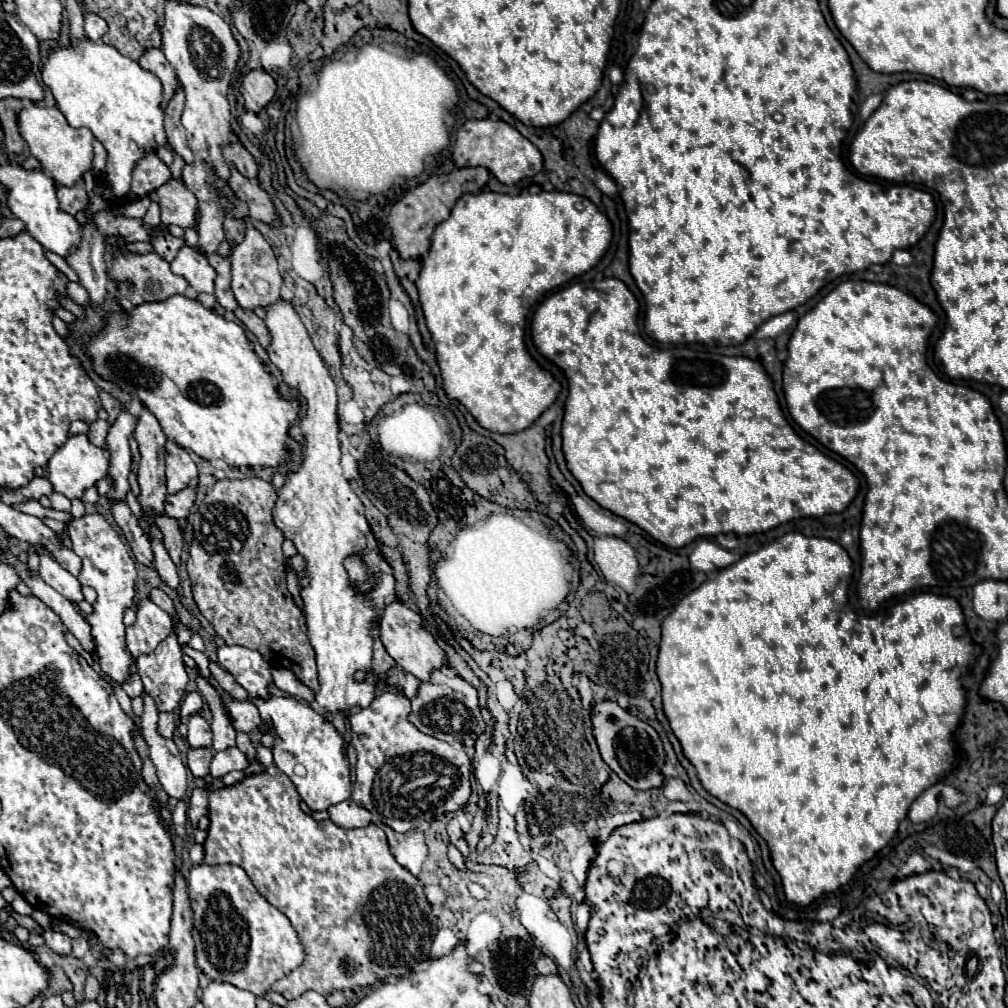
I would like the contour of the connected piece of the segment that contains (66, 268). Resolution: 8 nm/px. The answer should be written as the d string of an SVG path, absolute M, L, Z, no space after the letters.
M46 251L46 257L48 257L48 259L50 259L50 263L52 263L52 265L56 265L56 267L58 267L58 269L60 269L60 271L70 279L70 281L78 281L78 275L70 269L70 265L68 265L62 257L56 257L56 253L48 253L48 251Z

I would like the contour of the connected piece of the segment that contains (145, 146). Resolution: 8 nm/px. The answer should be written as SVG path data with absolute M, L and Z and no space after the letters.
M82 39L68 49L54 51L48 57L48 61L44 63L44 69L42 69L42 81L44 81L44 85L48 85L52 89L54 99L56 99L56 107L64 113L68 123L72 127L88 127L94 133L94 137L106 147L108 161L106 161L104 173L106 173L108 183L102 191L102 199L106 201L106 211L110 211L112 215L122 215L122 207L118 203L130 191L132 171L134 171L136 163L144 155L156 151L158 147L168 145L164 123L162 123L164 109L160 107L160 103L162 103L160 79L154 73L142 69L130 57L124 57L122 53L118 53L114 47L104 45L104 43L94 43L90 39Z

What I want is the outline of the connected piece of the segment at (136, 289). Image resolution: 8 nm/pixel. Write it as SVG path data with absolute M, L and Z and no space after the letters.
M156 253L128 257L128 261L112 261L112 255L110 255L108 257L108 275L110 277L120 277L120 281L124 281L124 277L132 277L132 289L128 289L128 285L118 285L118 291L124 297L128 297L134 305L164 301L164 299L168 299L172 295L184 295L188 291L188 281L184 277L180 277L180 275L174 275L170 271L170 263L164 261Z

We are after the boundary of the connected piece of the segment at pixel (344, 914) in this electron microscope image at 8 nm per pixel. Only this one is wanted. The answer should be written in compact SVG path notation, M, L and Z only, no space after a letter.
M262 771L262 773L254 773L254 775L246 775L244 781L236 783L236 785L230 785L230 787L222 787L218 791L214 791L210 795L210 827L208 827L208 837L204 841L204 861L208 865L214 865L214 863L232 863L232 865L240 865L246 869L246 873L252 877L252 883L256 885L256 889L272 903L276 905L290 921L292 925L296 927L296 931L300 933L300 939L302 939L302 945L304 945L304 951L306 951L306 959L304 959L304 965L300 965L298 969L294 969L288 977L276 981L276 985L272 985L272 989L280 995L284 995L288 1001L290 999L296 999L300 995L304 995L306 991L316 991L324 997L328 997L330 993L334 991L342 991L342 989L358 989L358 987L370 987L374 985L376 981L384 981L388 979L390 975L406 975L410 973L418 963L422 963L424 959L428 959L428 953L430 953L430 947L432 947L432 941L434 941L434 935L438 931L438 919L436 915L432 913L430 909L430 903L422 891L422 883L418 881L418 877L414 877L408 869L404 869L402 865L398 865L398 861L394 859L394 855L390 853L390 847L388 847L388 841L386 841L386 833L376 827L374 823L366 825L366 827L356 827L356 829L342 829L338 825L334 825L332 821L314 821L310 815L306 815L302 809L300 809L300 803L298 803L298 791L296 787L292 785L292 781L288 777L284 777L284 773L268 773L268 771Z

